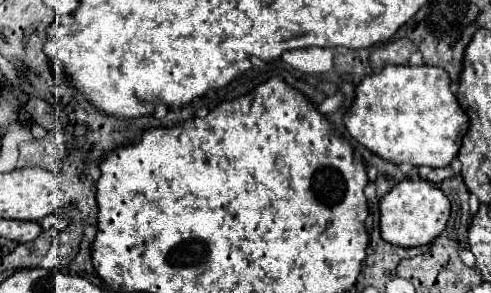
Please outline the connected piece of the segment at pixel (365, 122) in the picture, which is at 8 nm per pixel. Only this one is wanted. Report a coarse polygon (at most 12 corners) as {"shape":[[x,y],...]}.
{"shape":[[437,66],[365,76],[343,122],[393,164],[443,168],[469,120]]}

